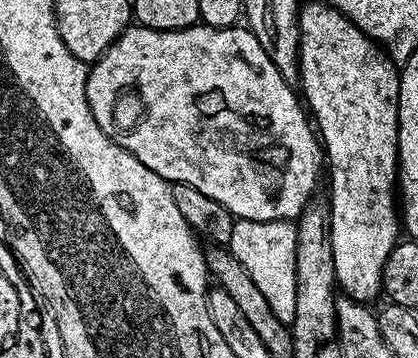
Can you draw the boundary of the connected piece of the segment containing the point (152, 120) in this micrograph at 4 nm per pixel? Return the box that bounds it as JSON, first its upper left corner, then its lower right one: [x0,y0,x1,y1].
[86,25,322,221]

